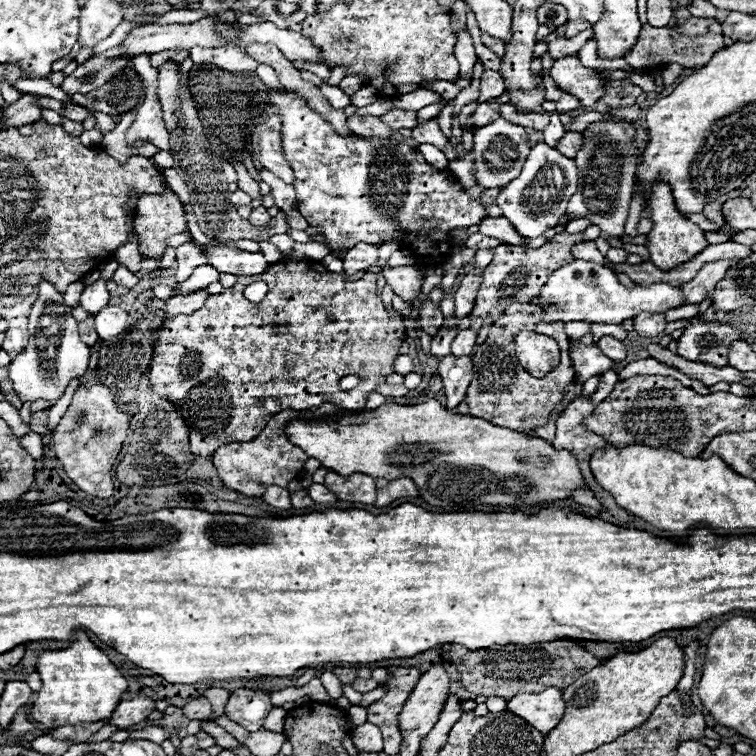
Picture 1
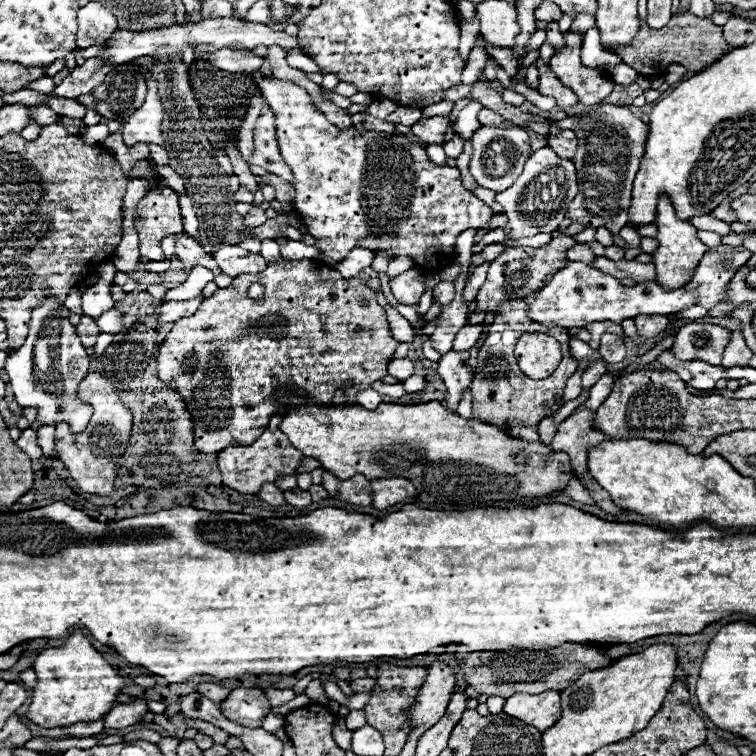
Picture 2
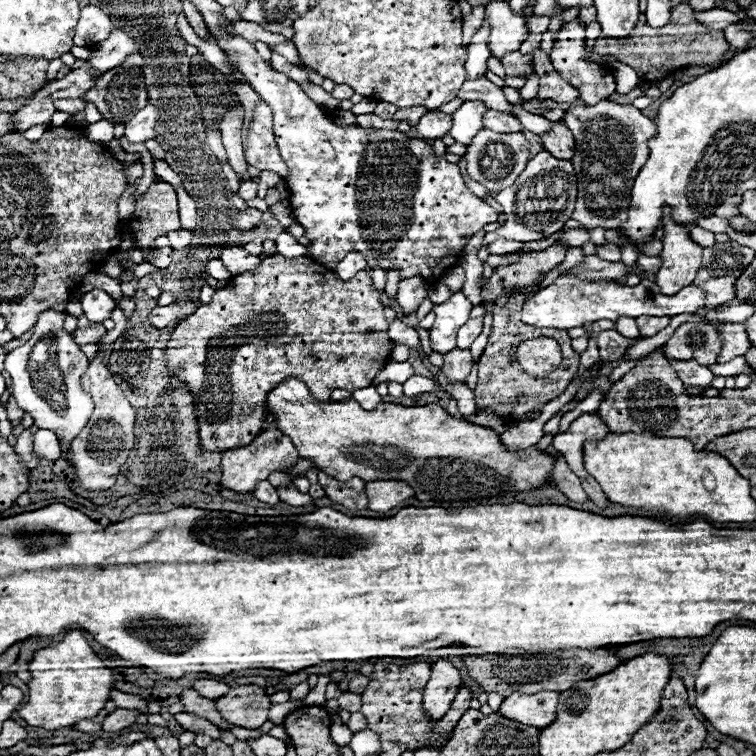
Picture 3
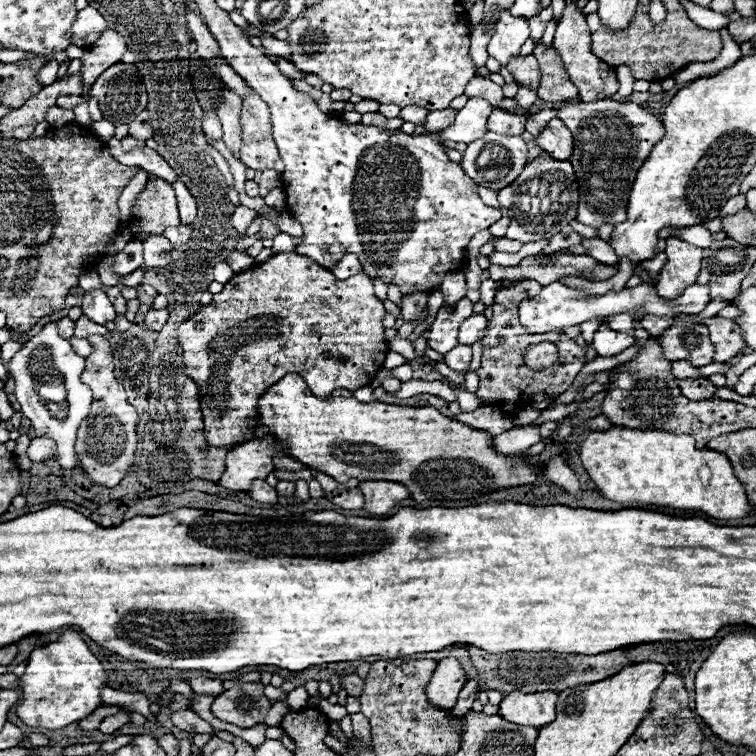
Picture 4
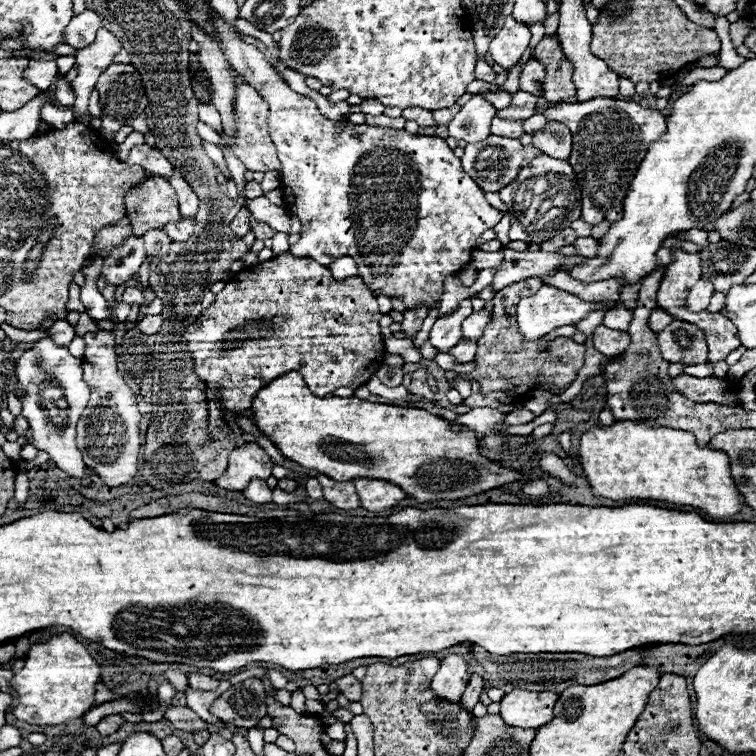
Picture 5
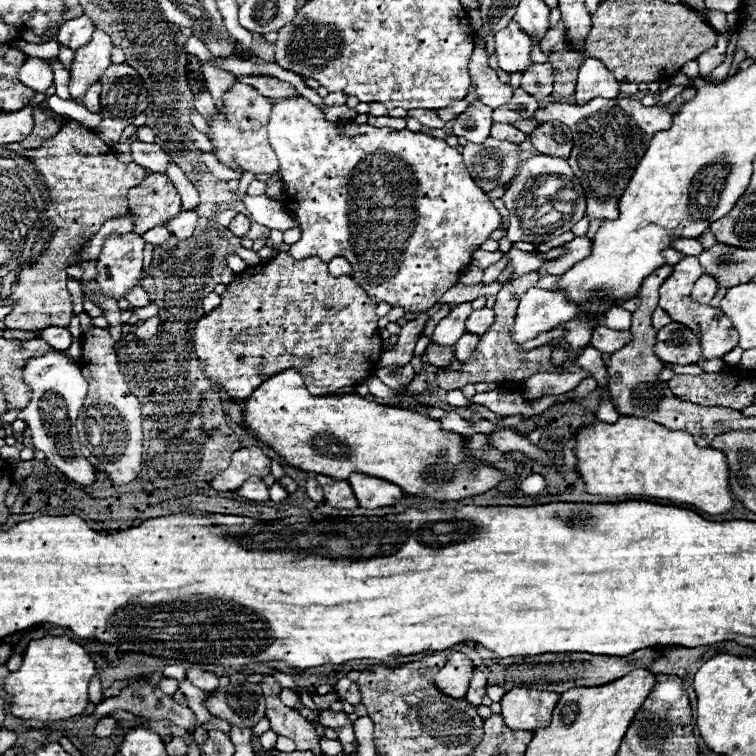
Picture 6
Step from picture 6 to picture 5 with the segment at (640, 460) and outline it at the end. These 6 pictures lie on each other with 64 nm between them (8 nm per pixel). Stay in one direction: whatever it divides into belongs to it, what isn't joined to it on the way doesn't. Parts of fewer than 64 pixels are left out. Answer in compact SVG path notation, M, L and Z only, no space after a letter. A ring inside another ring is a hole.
M616 422L614 426L608 428L598 426L584 432L580 438L580 464L584 468L584 476L592 486L592 492L596 496L604 496L610 500L628 500L628 498L662 500L662 502L702 508L708 516L714 518L728 518L740 512L740 508L744 506L742 494L738 492L730 474L728 456L718 450L698 448L690 432L672 430L672 428L636 426L634 422Z

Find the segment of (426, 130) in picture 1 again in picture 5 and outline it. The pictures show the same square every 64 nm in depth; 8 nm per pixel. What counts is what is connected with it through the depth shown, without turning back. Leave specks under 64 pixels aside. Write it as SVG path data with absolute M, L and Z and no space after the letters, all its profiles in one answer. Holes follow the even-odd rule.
M450 106L450 108L446 108L446 110L436 110L434 112L434 122L438 124L438 126L446 126L446 124L450 124L450 120L454 118L454 114L460 110L460 106Z

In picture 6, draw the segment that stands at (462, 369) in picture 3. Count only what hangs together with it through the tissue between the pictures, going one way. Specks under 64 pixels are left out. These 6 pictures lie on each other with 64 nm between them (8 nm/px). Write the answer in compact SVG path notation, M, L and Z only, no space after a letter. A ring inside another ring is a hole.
M464 334L464 336L456 342L456 358L458 358L460 362L466 362L466 360L472 356L476 344L478 344L478 338L474 338L474 334Z

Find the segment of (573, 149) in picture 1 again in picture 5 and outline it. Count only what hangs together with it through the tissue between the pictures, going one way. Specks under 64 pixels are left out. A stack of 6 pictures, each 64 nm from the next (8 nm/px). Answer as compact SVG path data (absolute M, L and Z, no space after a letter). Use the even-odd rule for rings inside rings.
M550 120L540 132L534 134L532 144L552 158L568 158L572 150L572 134L562 122Z

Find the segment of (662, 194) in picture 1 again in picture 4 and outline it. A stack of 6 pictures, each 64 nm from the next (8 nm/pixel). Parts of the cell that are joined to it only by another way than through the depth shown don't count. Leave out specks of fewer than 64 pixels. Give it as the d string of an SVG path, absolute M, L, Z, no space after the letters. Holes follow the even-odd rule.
M676 236L666 238L666 264L658 274L656 290L662 298L670 300L676 298L686 286L694 284L698 278L700 262L702 262L702 248L692 246Z

